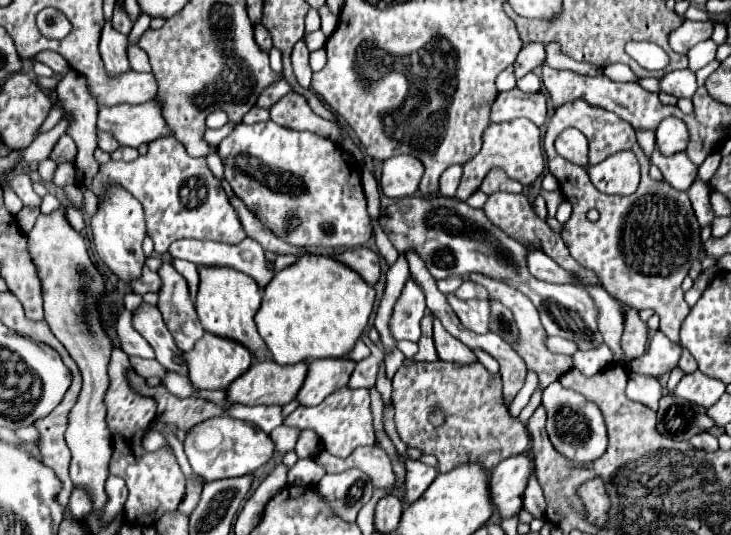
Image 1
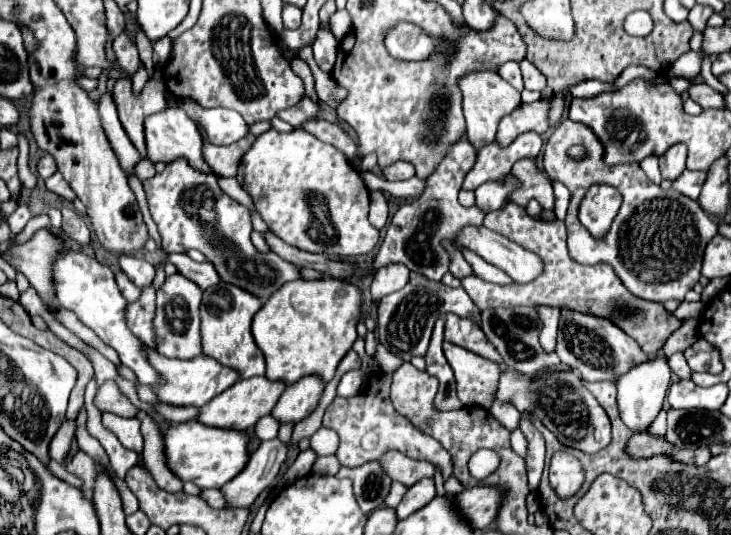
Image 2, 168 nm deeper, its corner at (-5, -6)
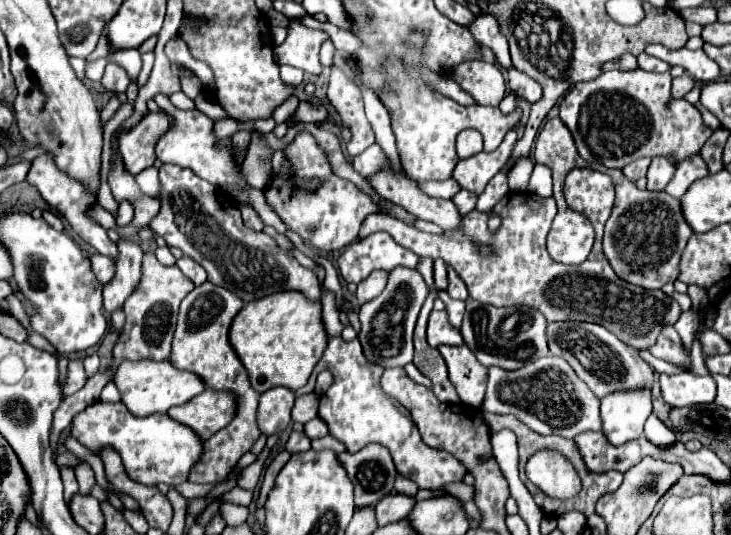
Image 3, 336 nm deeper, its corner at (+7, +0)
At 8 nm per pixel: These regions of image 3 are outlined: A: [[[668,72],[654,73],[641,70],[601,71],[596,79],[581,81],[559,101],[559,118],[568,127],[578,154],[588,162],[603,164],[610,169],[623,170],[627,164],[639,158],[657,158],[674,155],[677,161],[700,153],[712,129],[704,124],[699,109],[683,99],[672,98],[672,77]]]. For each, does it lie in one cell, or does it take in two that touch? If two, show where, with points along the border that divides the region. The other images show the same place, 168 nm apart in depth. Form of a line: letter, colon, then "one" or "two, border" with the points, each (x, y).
A: one

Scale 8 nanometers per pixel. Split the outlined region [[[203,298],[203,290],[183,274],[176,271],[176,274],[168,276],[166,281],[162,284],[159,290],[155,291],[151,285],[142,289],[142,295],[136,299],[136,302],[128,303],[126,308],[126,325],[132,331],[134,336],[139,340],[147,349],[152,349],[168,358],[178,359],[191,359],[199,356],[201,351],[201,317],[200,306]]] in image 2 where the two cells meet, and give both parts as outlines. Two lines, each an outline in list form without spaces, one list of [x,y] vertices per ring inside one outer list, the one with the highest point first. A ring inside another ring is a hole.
[[[183,274],[168,276],[156,293],[156,313],[153,326],[156,330],[157,352],[168,358],[191,359],[201,351],[200,306],[203,290]]]
[[[151,285],[142,289],[142,295],[136,299],[136,302],[128,303],[126,325],[147,349],[157,351],[156,330],[153,326],[155,313],[156,293]]]

